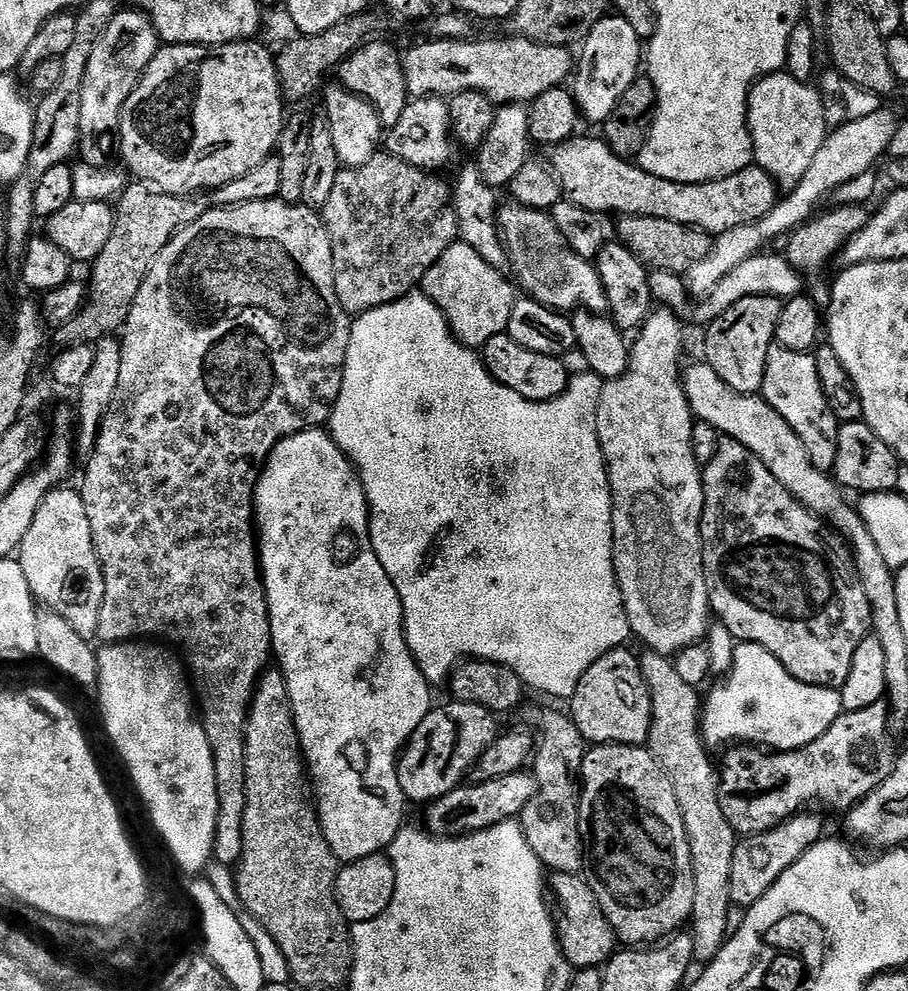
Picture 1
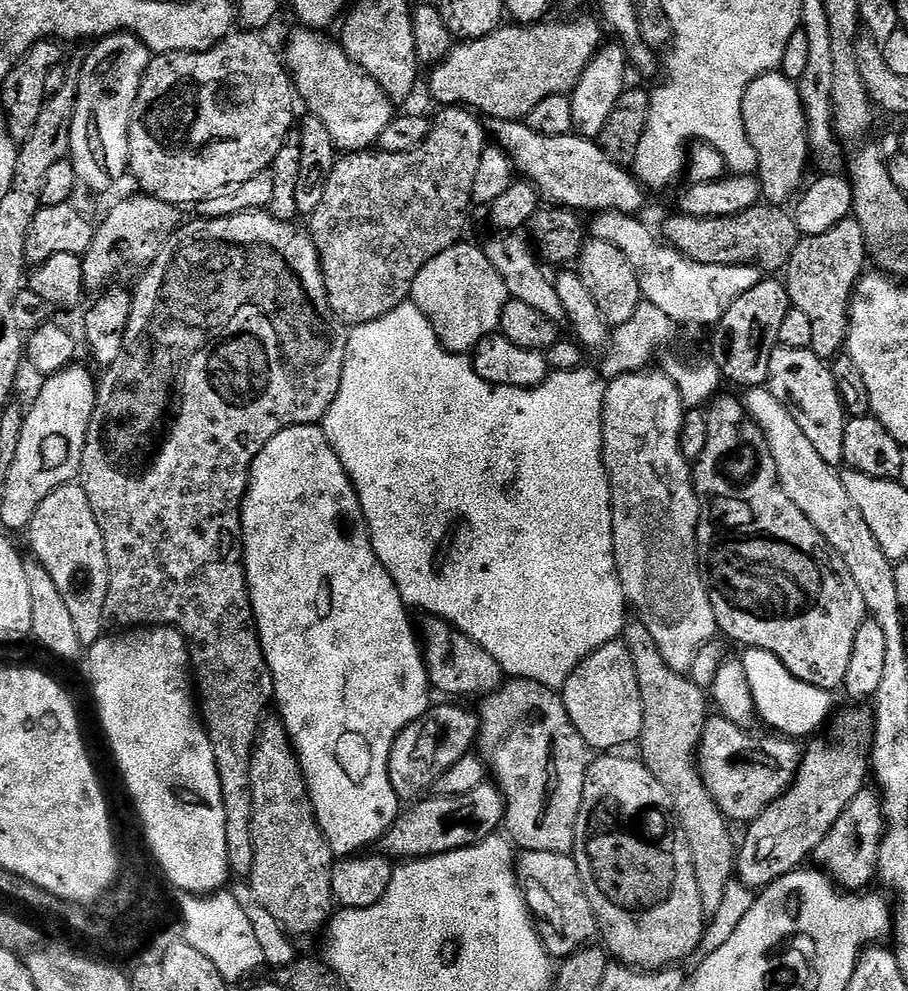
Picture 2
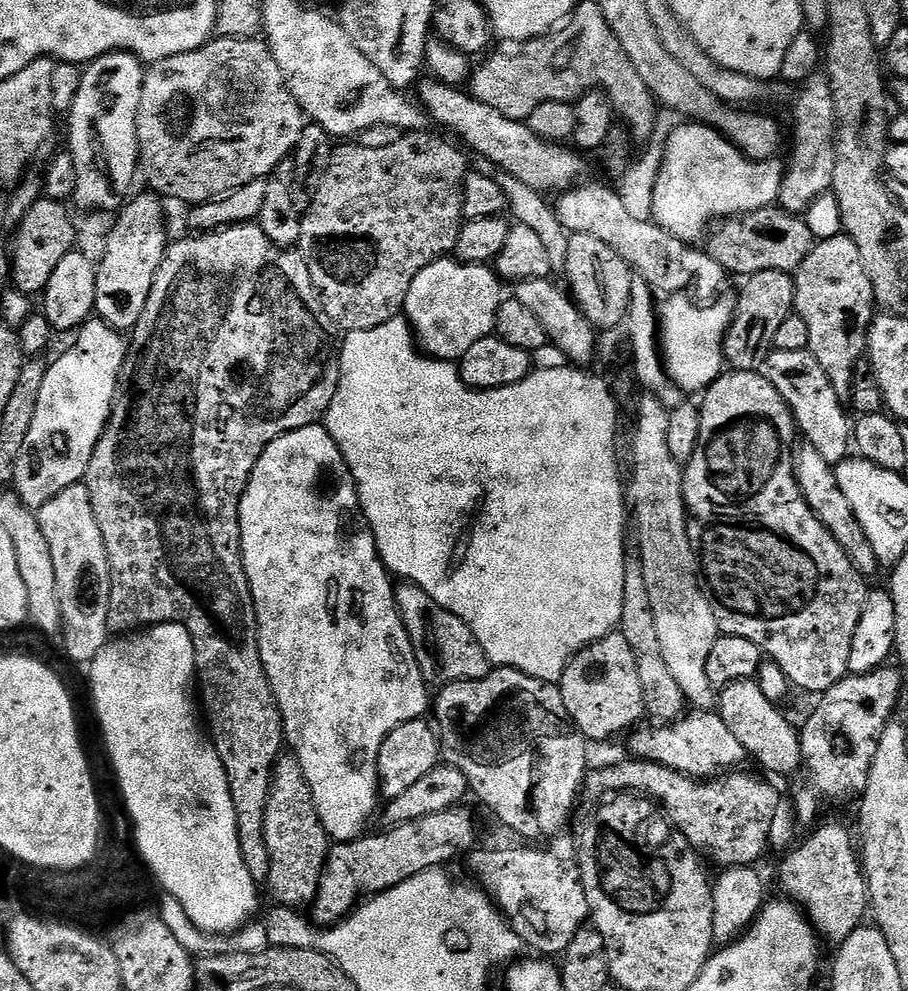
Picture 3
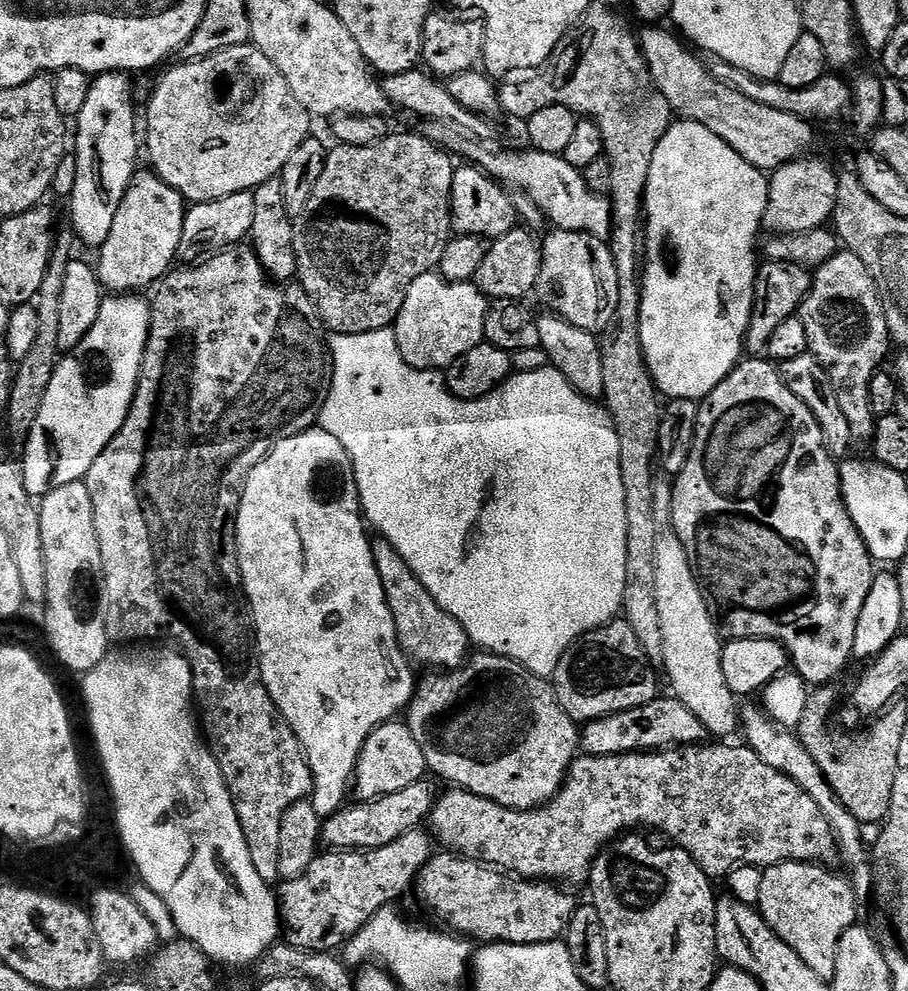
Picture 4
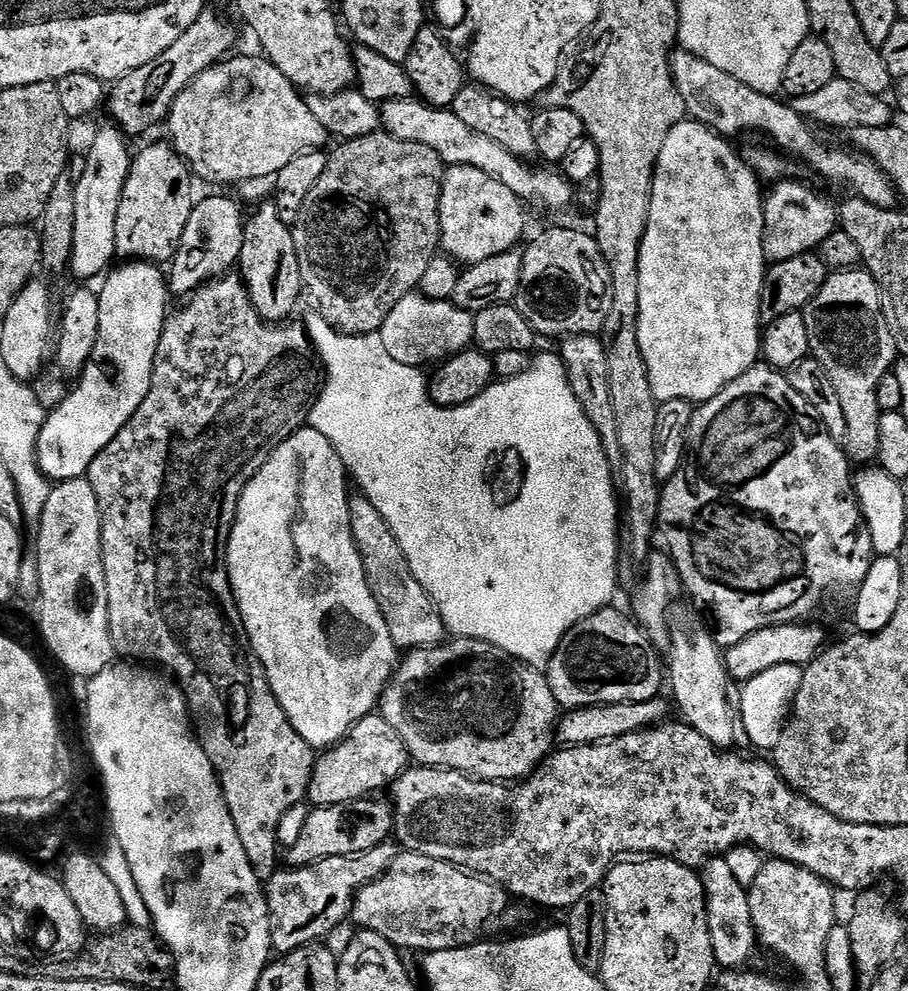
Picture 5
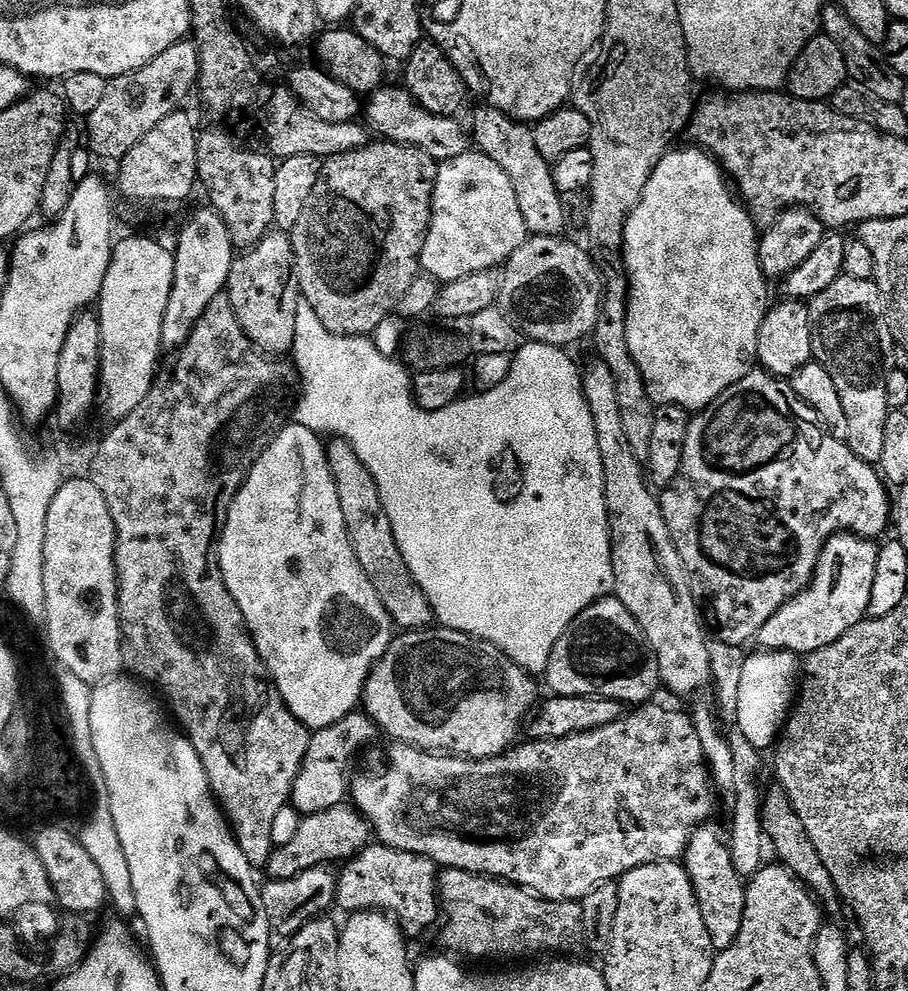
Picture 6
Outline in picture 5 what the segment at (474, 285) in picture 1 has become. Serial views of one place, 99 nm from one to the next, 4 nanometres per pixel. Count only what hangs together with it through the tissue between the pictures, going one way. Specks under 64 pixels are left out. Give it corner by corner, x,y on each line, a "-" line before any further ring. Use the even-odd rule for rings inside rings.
419,291
411,292
390,314
386,314
386,322
382,322
378,335
382,338
382,346
386,346
386,354
394,358
402,366
423,369
424,364
439,365
450,356
456,356
473,343
473,313
462,310
451,300
431,300
421,296

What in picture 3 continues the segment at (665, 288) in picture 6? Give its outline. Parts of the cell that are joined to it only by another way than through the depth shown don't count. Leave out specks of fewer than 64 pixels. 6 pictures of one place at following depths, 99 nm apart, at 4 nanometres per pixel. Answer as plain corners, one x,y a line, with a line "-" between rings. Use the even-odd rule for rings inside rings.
680,122
669,131
664,146
664,161
658,182
654,182
651,219
670,234
696,242
721,218
773,207
784,181
785,165
778,161
749,160
709,124
-
672,294
667,297
668,300
659,305
659,343
662,345
662,357
664,361
664,369
668,372
668,376
681,388
685,394
703,393
715,382
719,376
725,371
726,361
724,359
724,339
728,333
728,327
732,321
732,315
736,313
735,299
728,294
721,295
719,298
713,299
709,308
703,308
695,299
687,300
689,297
684,294

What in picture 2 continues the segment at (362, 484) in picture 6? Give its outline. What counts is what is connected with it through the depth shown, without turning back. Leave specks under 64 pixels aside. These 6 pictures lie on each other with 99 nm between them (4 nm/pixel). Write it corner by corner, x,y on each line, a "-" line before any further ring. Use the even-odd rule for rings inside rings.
425,615
424,625
419,625
418,632
422,637
422,655
428,667
428,683
433,689
441,692
444,698
460,698
456,696
476,696
483,698
498,692
506,677
502,666
478,642
474,642
453,624
438,616

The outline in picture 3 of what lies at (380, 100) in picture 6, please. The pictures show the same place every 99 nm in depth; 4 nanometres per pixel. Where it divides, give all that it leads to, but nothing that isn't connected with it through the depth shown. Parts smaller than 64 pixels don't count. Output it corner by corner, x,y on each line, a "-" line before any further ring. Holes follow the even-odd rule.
584,182
567,192
559,193
557,200
560,201
555,201
554,209
567,233
590,234
590,238
599,238
606,242
606,246
613,248
627,262
629,268
649,283
656,294
684,294
689,291
687,288
693,288
697,297
716,298
725,291
724,268
718,266
718,262
714,262
707,251
700,249
699,252
689,241
670,234
652,220
635,219
634,214
629,214
626,210
619,191
607,183
604,184

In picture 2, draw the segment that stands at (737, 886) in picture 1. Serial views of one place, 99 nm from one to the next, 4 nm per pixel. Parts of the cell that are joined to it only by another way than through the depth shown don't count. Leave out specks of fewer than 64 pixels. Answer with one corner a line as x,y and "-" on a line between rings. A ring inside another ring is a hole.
852,706
856,708
848,708
840,717
837,715
835,719
831,721
830,729
832,728
832,733
829,734
828,740
816,740
813,739
812,745
809,748
805,747
803,749
800,758
800,768
796,771
796,777
794,782
790,787
781,794
778,799
771,804
771,806
765,810
756,820
751,821
747,825
746,831
748,833
744,836
744,841
741,839
738,844
738,851
736,853
736,871
734,873
735,879
743,883
746,887
753,890
763,890
768,888
773,884
778,878
782,878
786,874
797,871
801,867
800,864
804,859
811,857
818,850
818,846
822,846
822,838
826,838
826,834
830,834
830,826
834,826
834,822
838,822
838,818
842,818
842,810
846,810
846,806
850,806
850,802
854,802
854,798
862,791
866,786
866,781
864,779
869,779
870,776
870,753
872,750
872,730
874,727
874,716
871,711
863,712
863,707

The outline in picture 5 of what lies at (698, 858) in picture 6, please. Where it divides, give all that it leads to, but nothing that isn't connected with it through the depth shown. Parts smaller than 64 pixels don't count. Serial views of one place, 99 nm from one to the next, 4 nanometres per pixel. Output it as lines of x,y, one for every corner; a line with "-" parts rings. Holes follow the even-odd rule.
713,856
702,866
700,881
704,887
706,914
710,926
710,946
714,946
714,958
717,965
724,970
740,970
752,960
758,949
754,922
750,918
750,898
748,888
738,882
730,870
724,856

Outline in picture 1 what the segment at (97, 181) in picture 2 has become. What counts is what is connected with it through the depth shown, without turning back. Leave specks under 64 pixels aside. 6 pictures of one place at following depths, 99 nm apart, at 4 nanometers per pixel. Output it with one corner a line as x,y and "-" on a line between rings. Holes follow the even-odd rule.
139,10
117,11
106,34
102,34
94,54
90,54
90,66
86,66
86,78
82,86
82,126
80,127
79,155
91,168
104,168
108,155
114,152
114,133
120,126
120,111
132,91
143,78
146,66
162,47
152,21

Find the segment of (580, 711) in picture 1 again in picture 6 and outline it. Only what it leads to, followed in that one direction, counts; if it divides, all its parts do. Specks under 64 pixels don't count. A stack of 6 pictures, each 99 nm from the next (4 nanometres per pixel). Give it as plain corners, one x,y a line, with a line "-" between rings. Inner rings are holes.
609,594
590,605
558,638
554,650
550,654
550,662
546,673
551,691
557,696
601,696
611,700
623,700
625,705
639,706
649,703
656,691
661,691
660,671
656,661
656,653
648,645
648,639
640,629
639,622
622,606
615,595

